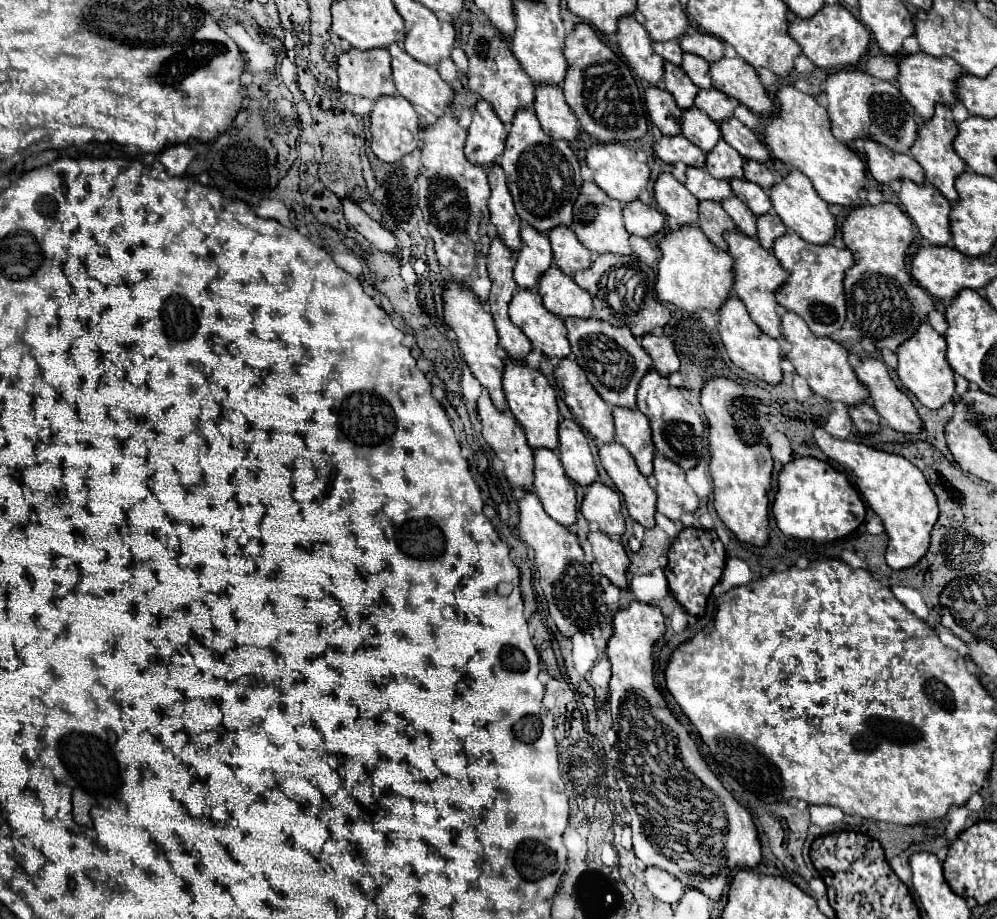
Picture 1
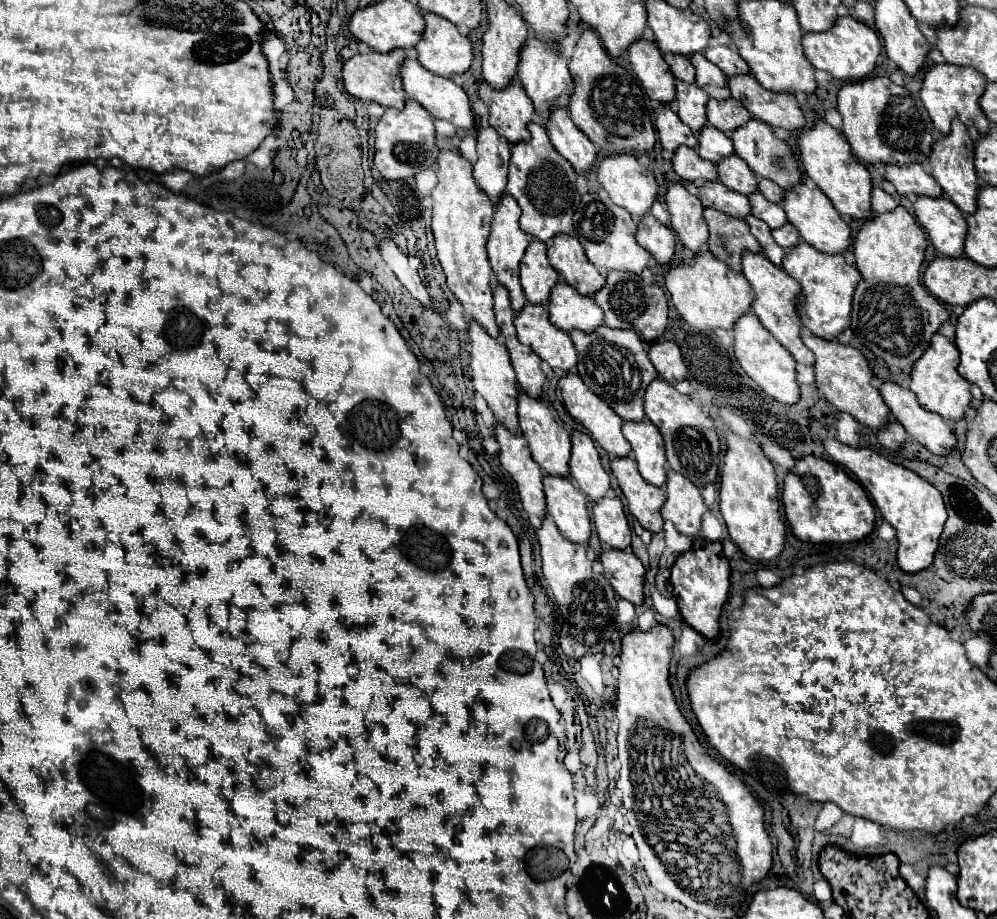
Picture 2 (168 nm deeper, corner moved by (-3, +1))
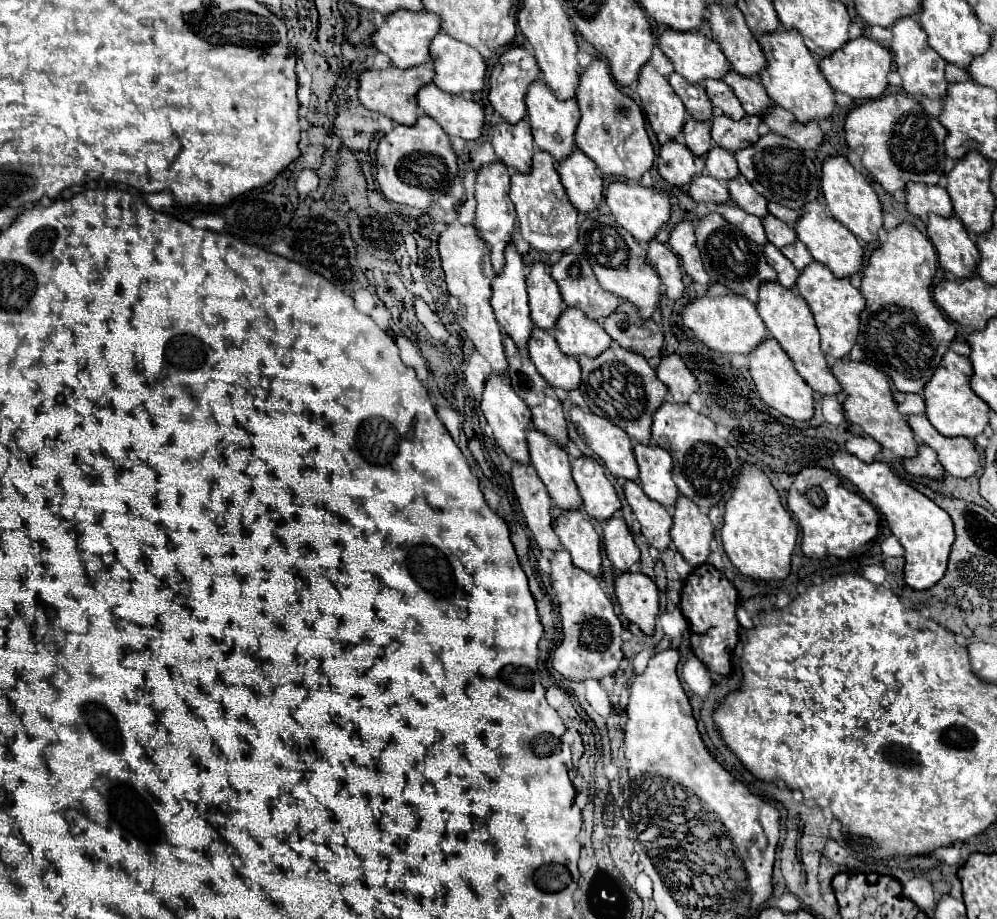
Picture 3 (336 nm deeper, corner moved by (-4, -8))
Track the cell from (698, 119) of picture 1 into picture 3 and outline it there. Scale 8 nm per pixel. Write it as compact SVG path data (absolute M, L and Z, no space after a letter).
M713 147L705 157L705 165L707 165L709 175L715 177L717 181L731 181L733 177L739 175L735 155L725 151L725 149Z

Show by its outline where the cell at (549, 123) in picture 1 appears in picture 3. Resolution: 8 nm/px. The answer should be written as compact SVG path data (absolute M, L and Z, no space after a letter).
M577 151L569 161L559 161L557 171L577 213L591 213L599 207L603 199L603 179L589 157Z

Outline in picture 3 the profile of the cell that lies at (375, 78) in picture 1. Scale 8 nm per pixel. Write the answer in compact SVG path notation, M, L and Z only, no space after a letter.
M419 65L417 69L397 69L397 67L389 67L383 71L363 71L359 75L359 99L361 103L377 113L383 113L387 117L391 117L395 123L401 125L415 125L417 117L419 117L419 105L417 105L417 91L429 83L433 83L435 71L433 65L425 67Z

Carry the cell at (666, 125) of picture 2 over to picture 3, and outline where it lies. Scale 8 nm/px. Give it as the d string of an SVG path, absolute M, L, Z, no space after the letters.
M667 141L659 151L657 167L659 175L667 183L683 189L693 181L693 177L705 171L705 161L701 157L693 157L689 149L685 149L685 145L679 145L677 141Z

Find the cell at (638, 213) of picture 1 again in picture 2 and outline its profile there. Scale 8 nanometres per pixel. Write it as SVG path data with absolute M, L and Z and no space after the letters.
M650 212L638 222L636 240L642 248L654 254L660 264L668 264L674 256L674 232L668 226L660 224Z

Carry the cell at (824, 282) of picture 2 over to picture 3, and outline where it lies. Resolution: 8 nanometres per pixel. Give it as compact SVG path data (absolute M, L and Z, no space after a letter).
M817 261L807 265L805 271L801 271L801 275L797 279L797 289L799 289L801 297L807 301L809 309L817 321L817 329L821 333L821 351L825 355L833 355L837 359L849 355L849 351L855 345L857 335L859 335L861 311L865 309L863 295L849 283L849 279L833 277L833 273Z

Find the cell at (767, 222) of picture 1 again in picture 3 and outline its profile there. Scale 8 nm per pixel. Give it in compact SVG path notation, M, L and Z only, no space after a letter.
M795 241L793 245L787 245L785 249L781 249L781 253L795 265L795 269L805 269L811 261L813 261L813 257L811 257L811 253L807 251L807 247L801 243L801 241Z

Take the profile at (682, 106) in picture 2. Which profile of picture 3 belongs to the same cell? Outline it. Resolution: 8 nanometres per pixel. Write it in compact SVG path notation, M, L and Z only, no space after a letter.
M691 117L685 123L683 129L683 137L685 137L685 145L689 147L689 151L697 157L703 157L709 153L709 149L713 149L711 143L711 123L709 121L693 121Z

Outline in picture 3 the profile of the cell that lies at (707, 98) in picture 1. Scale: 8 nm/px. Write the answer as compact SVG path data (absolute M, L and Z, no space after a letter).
M719 115L711 121L711 137L719 147L735 153L753 145L759 139L759 123L761 121L757 121L757 117L749 115L745 115L741 121L733 121L725 115Z

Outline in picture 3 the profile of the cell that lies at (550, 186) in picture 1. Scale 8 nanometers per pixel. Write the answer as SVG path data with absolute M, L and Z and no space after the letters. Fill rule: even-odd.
M537 149L533 155L531 173L529 175L517 173L511 177L509 197L515 205L523 239L537 251L567 253L569 247L577 241L577 211L569 203L569 197L561 185L557 169L555 169L555 161L549 157L549 153L541 153ZM533 219L535 219L535 223L545 223L545 227L543 227L545 231L533 231Z

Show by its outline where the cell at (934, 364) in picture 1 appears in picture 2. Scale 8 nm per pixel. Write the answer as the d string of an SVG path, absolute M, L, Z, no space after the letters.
M934 334L930 340L930 346L916 360L916 364L912 366L912 372L910 372L910 378L912 378L910 390L918 396L918 402L926 410L940 414L946 420L960 420L964 414L964 406L968 406L970 398L972 398L968 380L964 380L956 370L958 362L960 362L960 352L954 346L954 342L942 334Z

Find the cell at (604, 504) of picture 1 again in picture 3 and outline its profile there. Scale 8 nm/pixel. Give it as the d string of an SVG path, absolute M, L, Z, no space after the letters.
M613 517L603 525L603 545L609 561L617 571L625 573L635 563L639 563L639 547L635 545L631 531L621 517Z

